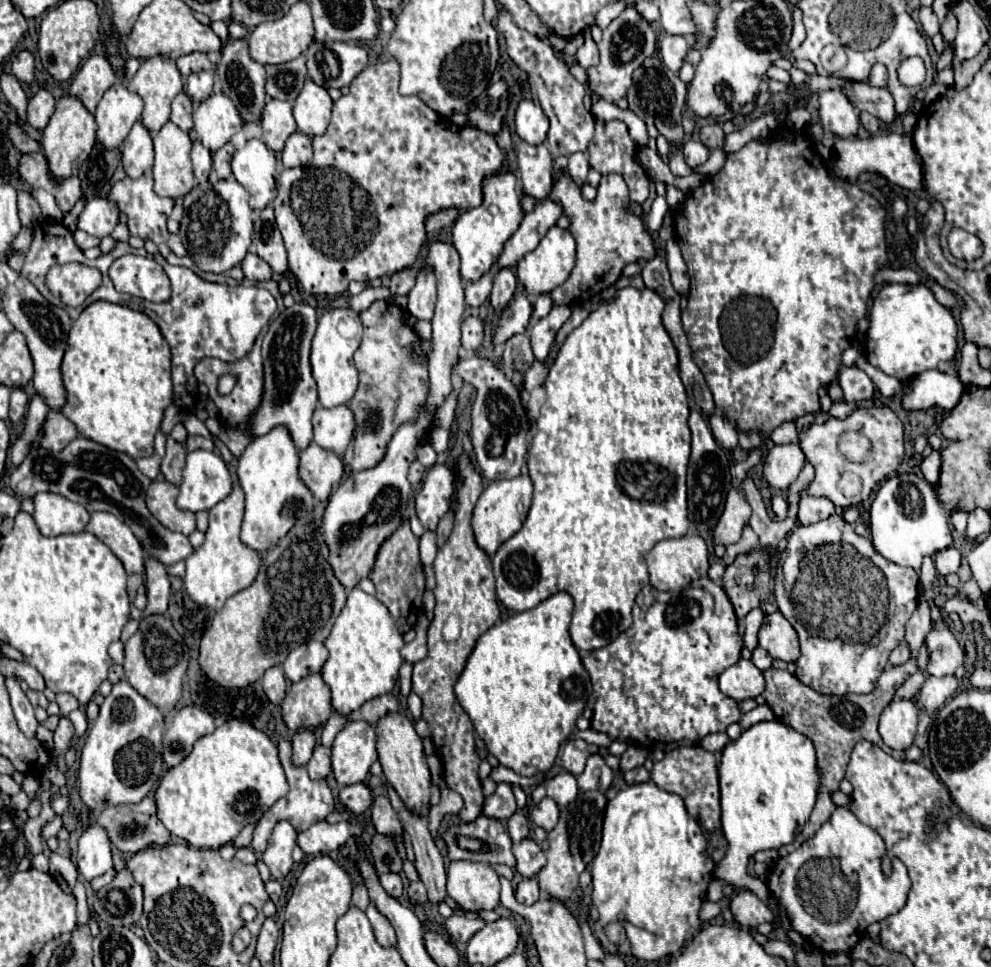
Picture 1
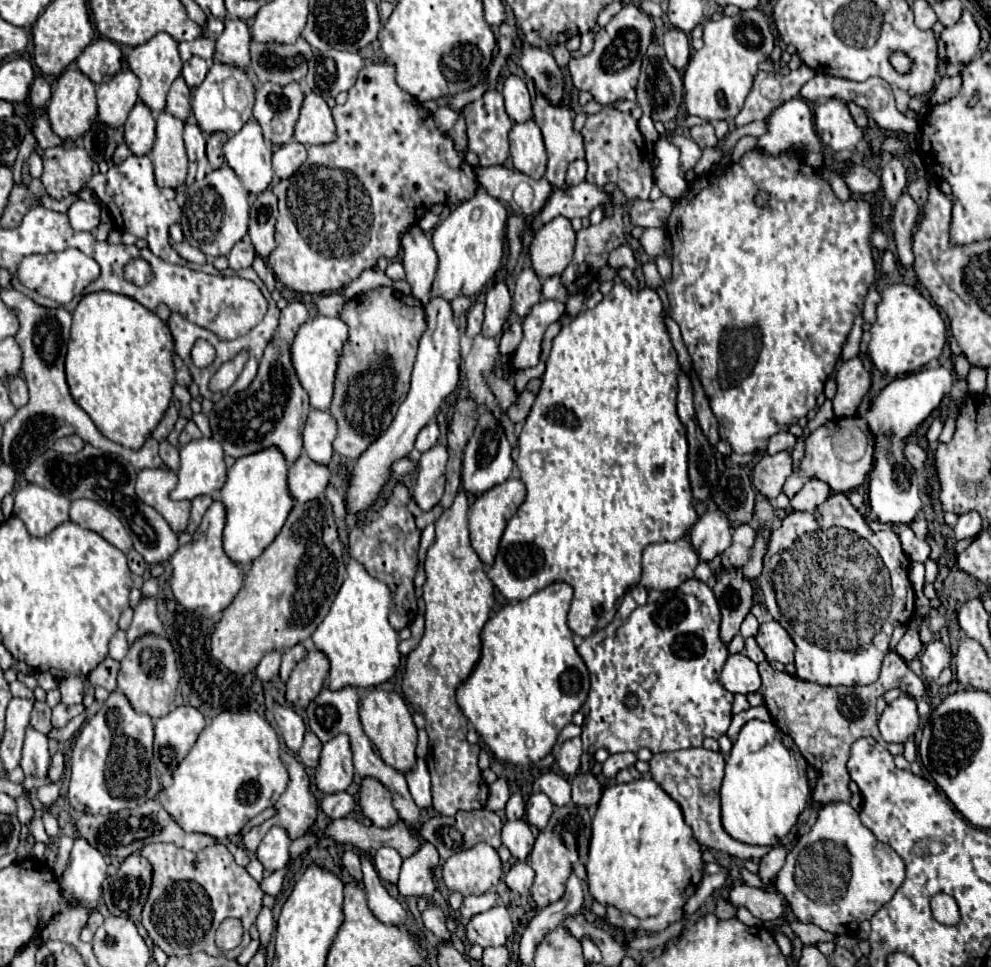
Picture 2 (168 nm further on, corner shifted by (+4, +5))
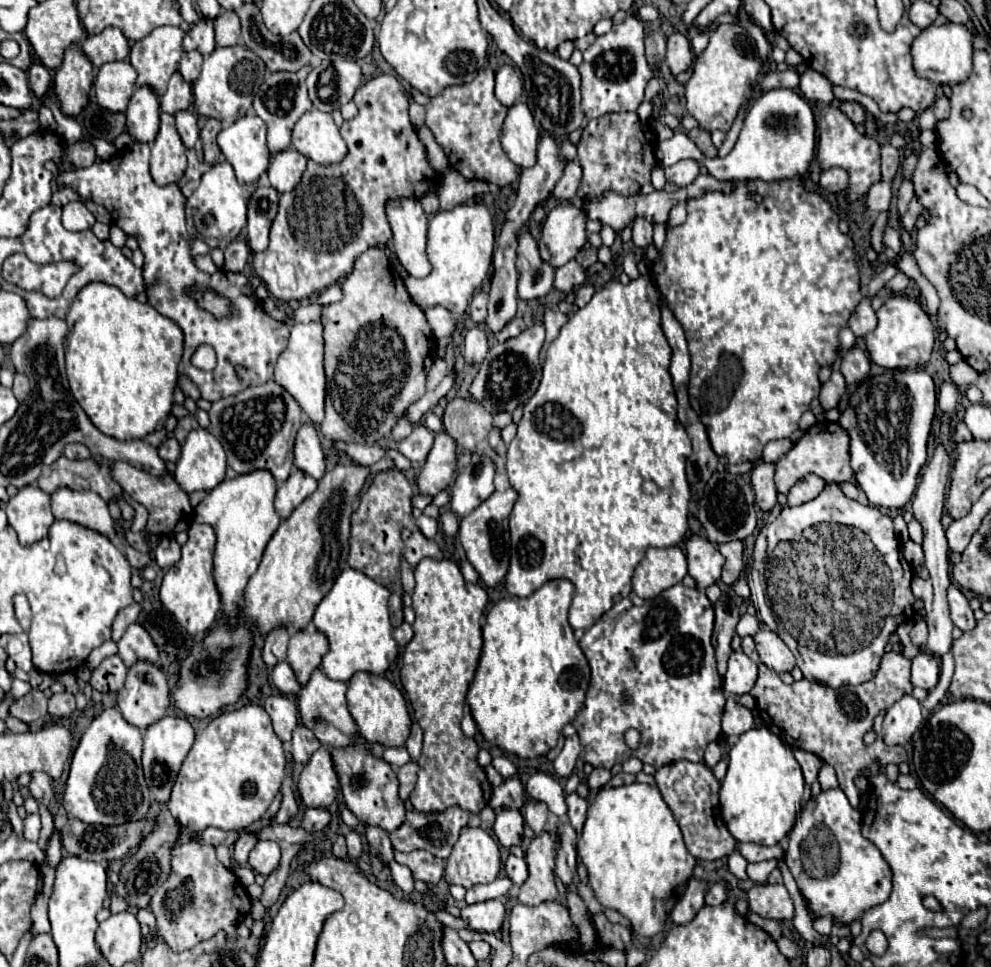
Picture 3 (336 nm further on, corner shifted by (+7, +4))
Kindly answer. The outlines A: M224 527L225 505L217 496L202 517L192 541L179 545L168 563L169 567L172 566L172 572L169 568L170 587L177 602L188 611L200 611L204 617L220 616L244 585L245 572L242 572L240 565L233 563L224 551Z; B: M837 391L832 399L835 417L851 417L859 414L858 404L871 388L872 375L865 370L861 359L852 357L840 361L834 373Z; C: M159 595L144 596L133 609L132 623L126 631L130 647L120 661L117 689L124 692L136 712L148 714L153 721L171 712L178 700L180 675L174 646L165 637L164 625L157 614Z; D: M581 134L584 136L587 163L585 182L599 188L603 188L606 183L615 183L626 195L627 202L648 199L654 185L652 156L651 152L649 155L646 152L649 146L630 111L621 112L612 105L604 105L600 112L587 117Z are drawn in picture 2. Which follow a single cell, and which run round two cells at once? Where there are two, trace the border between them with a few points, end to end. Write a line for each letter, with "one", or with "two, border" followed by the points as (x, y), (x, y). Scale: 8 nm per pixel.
A: one
B: one
C: two, border (164, 635), (146, 632), (130, 645)
D: one

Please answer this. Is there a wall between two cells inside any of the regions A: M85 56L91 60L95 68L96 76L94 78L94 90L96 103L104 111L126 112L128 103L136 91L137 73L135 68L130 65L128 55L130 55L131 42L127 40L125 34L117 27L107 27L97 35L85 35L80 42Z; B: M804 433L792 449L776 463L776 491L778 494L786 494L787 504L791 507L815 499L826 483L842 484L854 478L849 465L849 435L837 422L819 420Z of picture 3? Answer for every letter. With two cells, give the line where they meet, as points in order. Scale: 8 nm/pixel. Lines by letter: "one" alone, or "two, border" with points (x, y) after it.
A: two, border (127, 60), (110, 60), (95, 69)
B: two, border (826, 482), (813, 472), (808, 472), (786, 493)

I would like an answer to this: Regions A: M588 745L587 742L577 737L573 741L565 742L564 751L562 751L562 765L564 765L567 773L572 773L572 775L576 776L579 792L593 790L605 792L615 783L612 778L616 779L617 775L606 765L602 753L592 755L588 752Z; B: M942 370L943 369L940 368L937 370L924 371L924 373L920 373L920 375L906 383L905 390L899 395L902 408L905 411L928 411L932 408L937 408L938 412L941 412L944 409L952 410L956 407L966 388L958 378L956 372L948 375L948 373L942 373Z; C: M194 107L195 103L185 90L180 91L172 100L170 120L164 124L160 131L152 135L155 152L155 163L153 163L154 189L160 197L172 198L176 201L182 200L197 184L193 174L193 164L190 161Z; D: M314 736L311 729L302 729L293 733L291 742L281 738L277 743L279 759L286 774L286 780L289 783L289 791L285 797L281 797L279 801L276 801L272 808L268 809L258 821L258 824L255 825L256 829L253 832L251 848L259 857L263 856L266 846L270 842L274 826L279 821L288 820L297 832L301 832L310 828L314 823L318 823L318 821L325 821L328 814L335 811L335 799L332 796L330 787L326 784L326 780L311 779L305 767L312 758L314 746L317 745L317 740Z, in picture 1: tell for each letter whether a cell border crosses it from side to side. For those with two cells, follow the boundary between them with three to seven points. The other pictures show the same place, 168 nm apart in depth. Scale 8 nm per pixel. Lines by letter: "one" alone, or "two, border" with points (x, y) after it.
A: two, border (591, 754), (585, 761), (584, 768), (577, 778)
B: one
C: two, border (168, 120), (177, 124), (185, 132), (190, 133)
D: two, border (291, 742), (291, 760), (296, 765), (304, 766)

